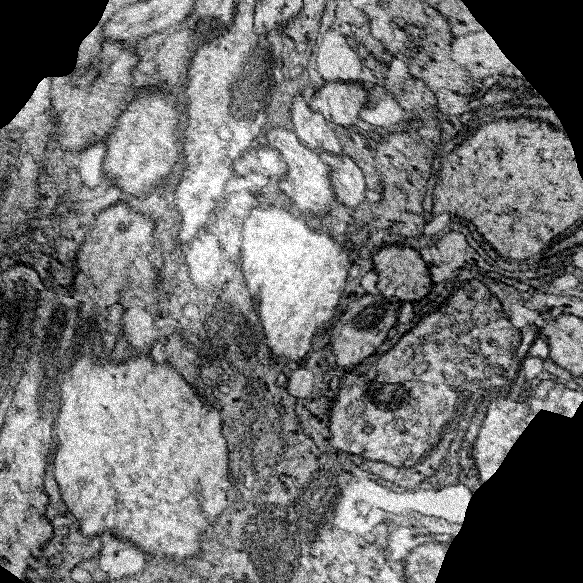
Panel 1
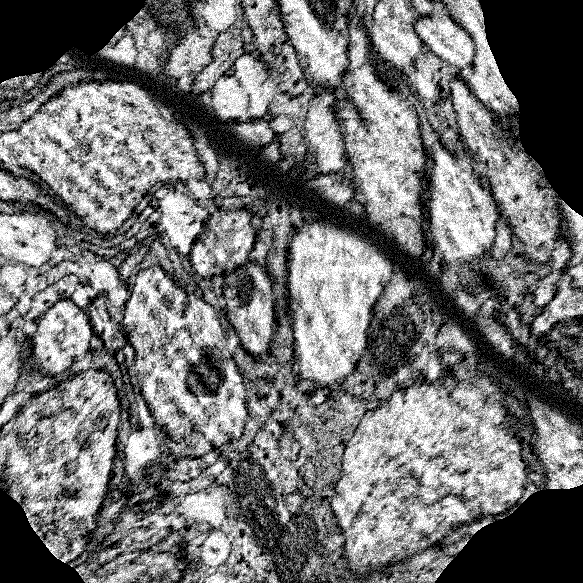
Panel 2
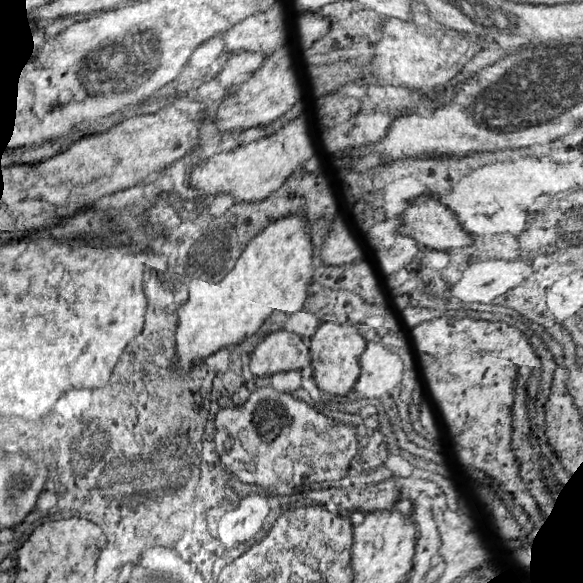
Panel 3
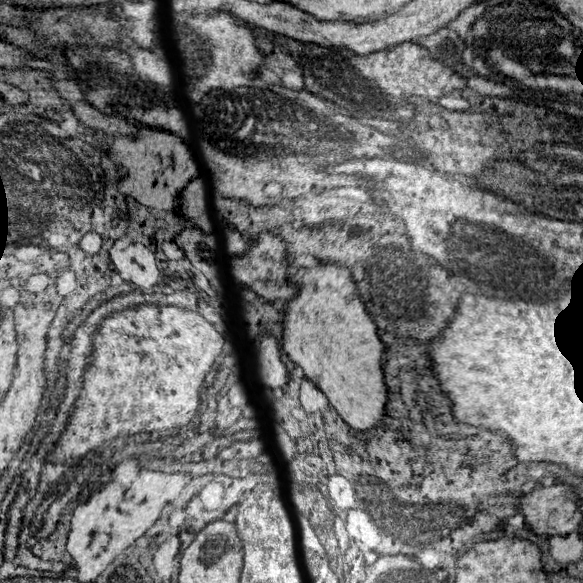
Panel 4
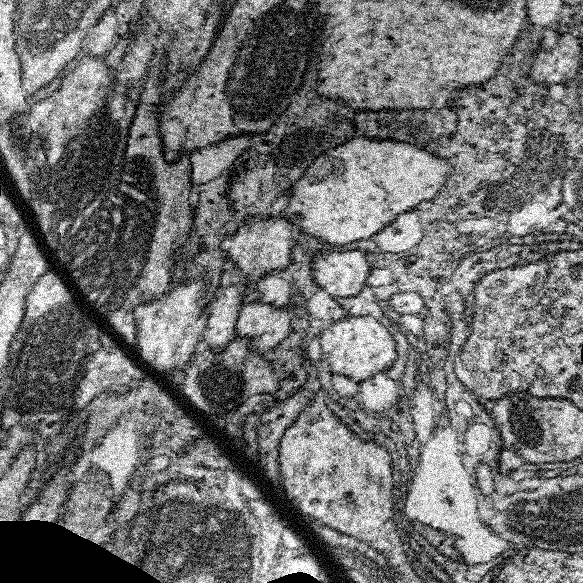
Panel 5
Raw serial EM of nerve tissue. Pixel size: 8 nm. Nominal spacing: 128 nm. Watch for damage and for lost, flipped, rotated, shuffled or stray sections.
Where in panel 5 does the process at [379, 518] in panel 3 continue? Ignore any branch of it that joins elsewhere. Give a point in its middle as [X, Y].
[542, 431]

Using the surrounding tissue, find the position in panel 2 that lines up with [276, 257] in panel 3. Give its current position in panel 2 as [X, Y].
[357, 275]

